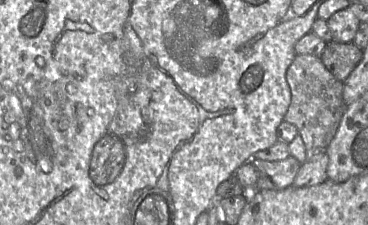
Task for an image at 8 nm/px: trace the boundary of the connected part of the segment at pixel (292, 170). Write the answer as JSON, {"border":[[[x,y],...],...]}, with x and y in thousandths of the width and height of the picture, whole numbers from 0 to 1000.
{"border":[[[783,693],[761,716],[720,716],[688,702],[688,733],[707,760],[707,791],[696,818],[693,844],[766,844],[788,831],[818,724],[796,693]]]}

